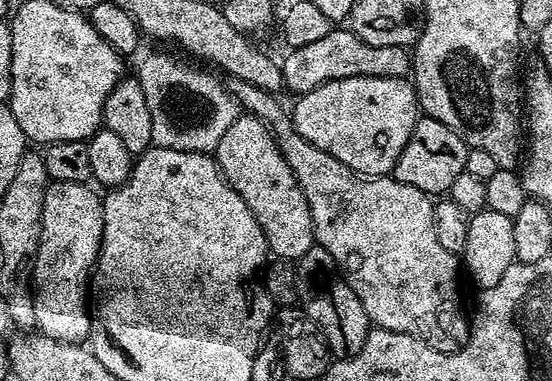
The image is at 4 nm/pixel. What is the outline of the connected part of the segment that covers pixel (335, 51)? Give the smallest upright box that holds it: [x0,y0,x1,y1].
[280,27,412,95]

